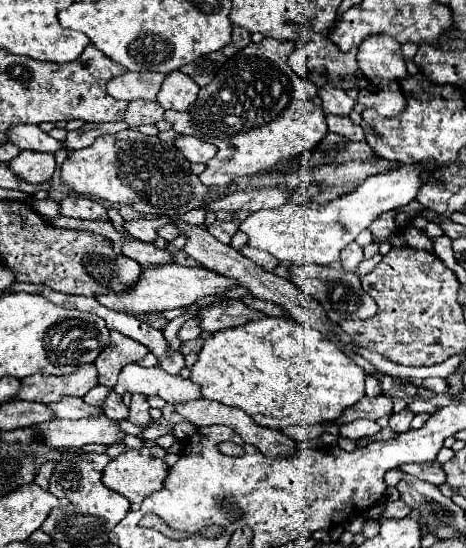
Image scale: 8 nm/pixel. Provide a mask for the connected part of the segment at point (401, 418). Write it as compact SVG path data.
M404 408L400 414L392 414L392 416L390 416L390 424L388 424L388 426L390 426L396 434L400 434L400 432L406 432L406 430L410 428L412 418L414 418L414 414Z

